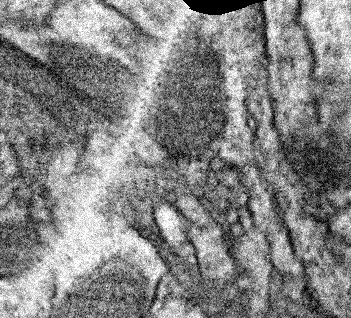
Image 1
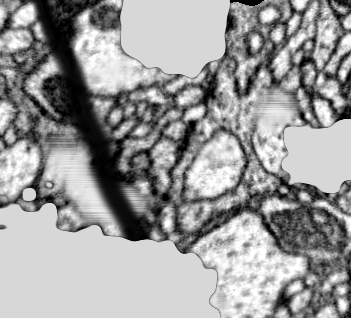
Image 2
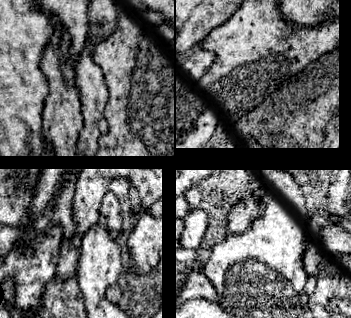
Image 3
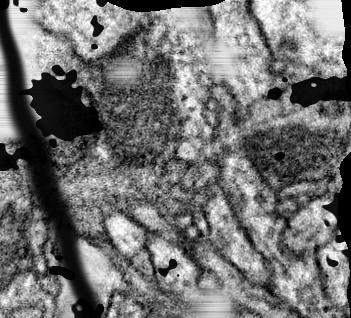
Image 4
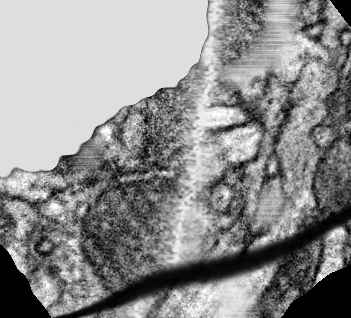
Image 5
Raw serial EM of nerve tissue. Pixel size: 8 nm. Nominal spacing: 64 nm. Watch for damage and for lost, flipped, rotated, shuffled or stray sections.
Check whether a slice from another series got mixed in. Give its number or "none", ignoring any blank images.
2

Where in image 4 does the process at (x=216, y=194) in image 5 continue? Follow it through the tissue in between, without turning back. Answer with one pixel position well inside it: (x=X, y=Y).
(x=195, y=176)

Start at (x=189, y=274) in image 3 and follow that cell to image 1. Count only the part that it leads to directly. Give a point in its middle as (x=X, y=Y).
(x=168, y=289)

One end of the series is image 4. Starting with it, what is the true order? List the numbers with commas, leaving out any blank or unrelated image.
4, 1, 3, 5

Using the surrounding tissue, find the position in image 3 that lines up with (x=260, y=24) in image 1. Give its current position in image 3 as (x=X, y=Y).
(x=91, y=21)

